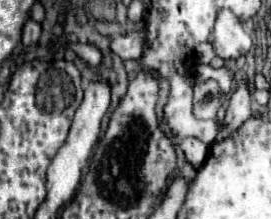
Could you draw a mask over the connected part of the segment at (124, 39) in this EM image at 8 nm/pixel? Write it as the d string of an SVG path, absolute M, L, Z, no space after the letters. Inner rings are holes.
M137 24L135 30L127 36L115 36L109 44L109 50L117 54L121 60L137 60L143 52L143 40L145 40L145 28L143 24Z

